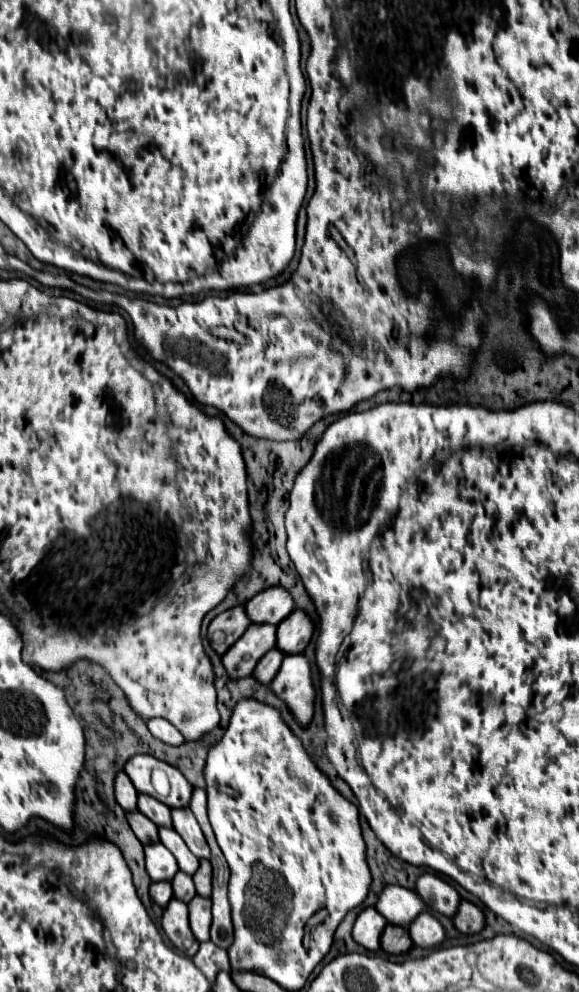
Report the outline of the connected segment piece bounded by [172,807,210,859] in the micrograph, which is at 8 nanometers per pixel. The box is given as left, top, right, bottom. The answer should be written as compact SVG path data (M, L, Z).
M184 807L184 809L172 809L172 821L174 829L184 837L188 849L198 857L198 859L210 859L210 847L204 839L204 833L194 817L194 813Z

